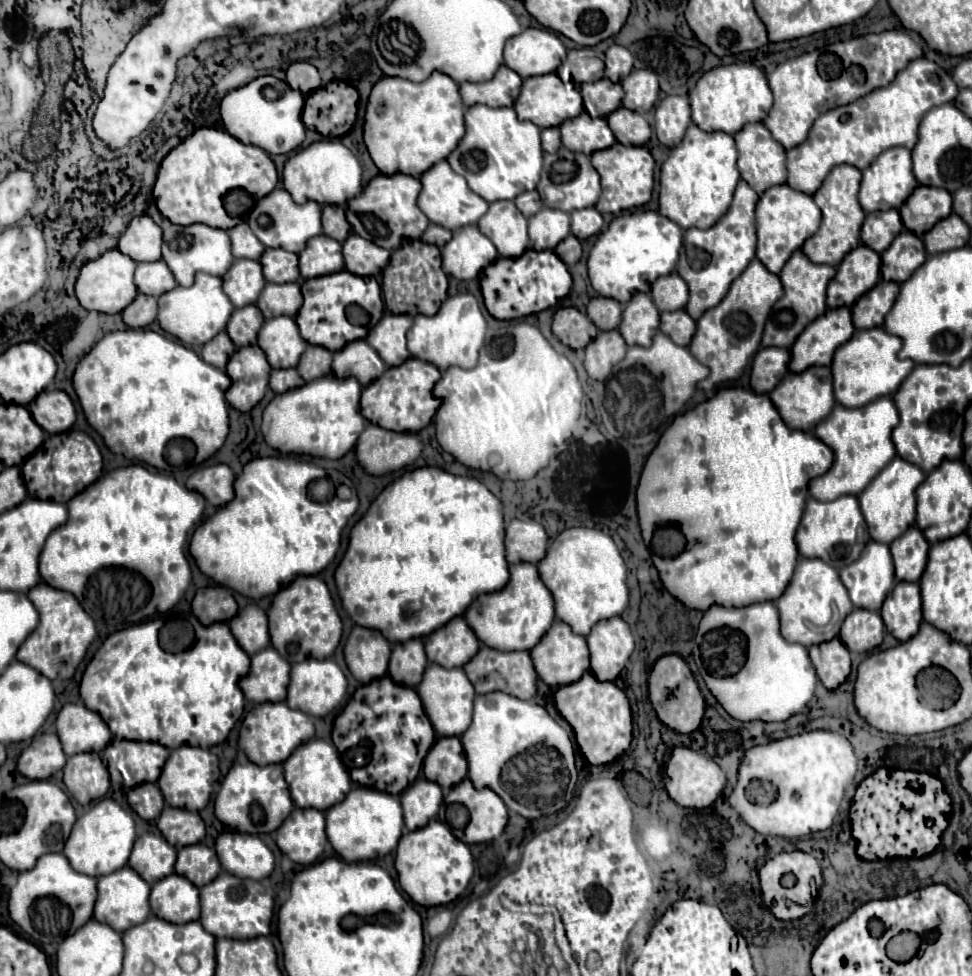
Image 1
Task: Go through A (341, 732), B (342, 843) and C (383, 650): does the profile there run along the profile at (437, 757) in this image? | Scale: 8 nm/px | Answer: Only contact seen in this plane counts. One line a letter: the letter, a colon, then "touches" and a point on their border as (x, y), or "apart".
A: touches (426, 755)
B: apart
C: apart

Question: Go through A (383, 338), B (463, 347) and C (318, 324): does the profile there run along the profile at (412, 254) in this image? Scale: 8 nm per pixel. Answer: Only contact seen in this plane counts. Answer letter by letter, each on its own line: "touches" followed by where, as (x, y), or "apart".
A: touches (399, 314)
B: touches (436, 311)
C: touches (381, 295)

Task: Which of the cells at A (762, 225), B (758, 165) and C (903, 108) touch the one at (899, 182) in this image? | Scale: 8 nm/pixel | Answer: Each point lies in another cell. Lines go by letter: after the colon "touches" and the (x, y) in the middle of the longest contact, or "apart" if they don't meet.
A: apart
B: apart
C: touches (885, 150)

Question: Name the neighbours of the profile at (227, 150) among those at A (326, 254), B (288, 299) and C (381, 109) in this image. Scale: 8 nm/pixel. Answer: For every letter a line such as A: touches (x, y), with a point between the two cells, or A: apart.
A: apart
B: apart
C: apart

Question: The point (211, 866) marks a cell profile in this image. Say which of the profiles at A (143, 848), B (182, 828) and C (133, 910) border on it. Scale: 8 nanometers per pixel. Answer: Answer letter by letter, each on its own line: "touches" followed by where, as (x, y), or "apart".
A: touches (175, 860)
B: touches (189, 844)
C: apart

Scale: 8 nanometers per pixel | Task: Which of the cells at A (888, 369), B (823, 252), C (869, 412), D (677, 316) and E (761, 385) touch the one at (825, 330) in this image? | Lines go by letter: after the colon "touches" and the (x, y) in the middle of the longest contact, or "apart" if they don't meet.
A: touches (840, 346)
B: apart
C: apart
D: apart
E: touches (789, 360)

